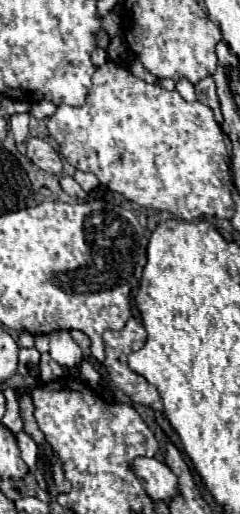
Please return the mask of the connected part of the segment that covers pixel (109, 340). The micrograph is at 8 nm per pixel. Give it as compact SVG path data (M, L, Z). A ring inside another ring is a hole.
M130 318L126 328L118 332L106 330L102 334L102 340L104 340L104 352L106 352L106 358L102 364L110 380L114 382L114 386L120 388L126 396L130 396L132 402L138 402L144 406L152 406L154 402L158 402L160 396L156 388L144 376L132 372L126 364L126 358L130 356L130 352L136 352L146 342L146 330L142 322L138 318Z

